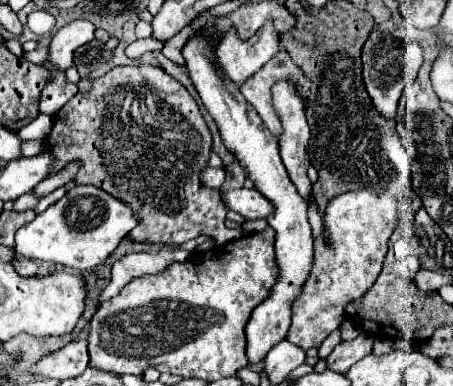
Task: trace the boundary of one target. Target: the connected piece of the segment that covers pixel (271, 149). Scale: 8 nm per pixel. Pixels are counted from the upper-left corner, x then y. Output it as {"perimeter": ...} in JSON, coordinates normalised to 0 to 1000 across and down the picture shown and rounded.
{"perimeter":[[[475,57],[457,62],[453,73],[435,78],[413,104],[400,140],[408,150],[408,171],[444,249],[448,275],[479,316],[479,332],[488,342],[497,378],[519,399],[528,425],[536,425],[536,435],[545,440],[545,456],[563,472],[563,487],[576,503],[585,503],[585,513],[594,513],[607,534],[607,549],[594,560],[589,575],[611,601],[607,684],[611,684],[616,715],[611,715],[611,731],[598,746],[594,767],[558,803],[554,839],[545,839],[545,927],[550,927],[550,938],[572,938],[634,865],[634,850],[642,839],[647,782],[664,767],[669,736],[678,731],[678,720],[687,710],[691,611],[687,611],[687,585],[678,570],[678,523],[656,503],[656,487],[647,482],[647,472],[620,420],[611,358],[603,358],[603,347],[594,347],[594,337],[581,321],[581,311],[572,306],[567,285],[541,259],[528,223],[479,176],[479,145],[475,145],[479,88],[483,83],[475,78]]]}

